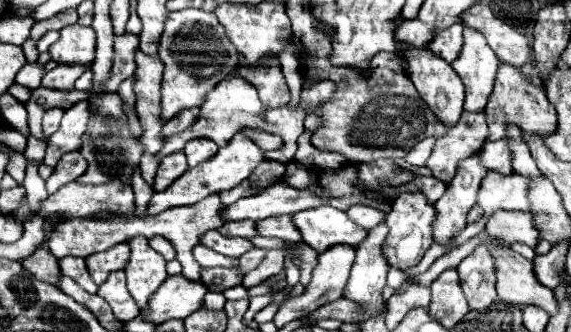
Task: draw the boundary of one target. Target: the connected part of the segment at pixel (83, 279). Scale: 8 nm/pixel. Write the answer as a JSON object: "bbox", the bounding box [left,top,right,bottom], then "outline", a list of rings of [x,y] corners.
{"bbox":[59,257,97,293],"outline":[[[63,257],[59,261],[59,267],[61,267],[63,275],[77,281],[77,285],[81,285],[87,293],[97,293],[97,285],[89,277],[89,271],[85,267],[85,259],[81,259],[81,257]]]}

